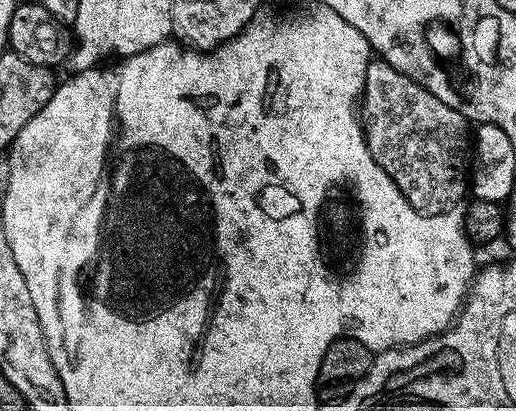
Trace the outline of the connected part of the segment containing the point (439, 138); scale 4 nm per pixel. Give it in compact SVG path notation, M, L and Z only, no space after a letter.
M375 59L368 64L364 73L364 79L361 88L361 130L362 137L367 145L372 160L379 165L380 170L385 172L395 181L395 186L399 188L401 195L405 197L407 202L419 213L446 213L448 209L456 208L462 199L463 193L469 189L469 122L467 118L462 117L455 109L451 109L445 103L441 103L441 99L437 99L417 81L410 81L406 75L397 72L388 61Z

